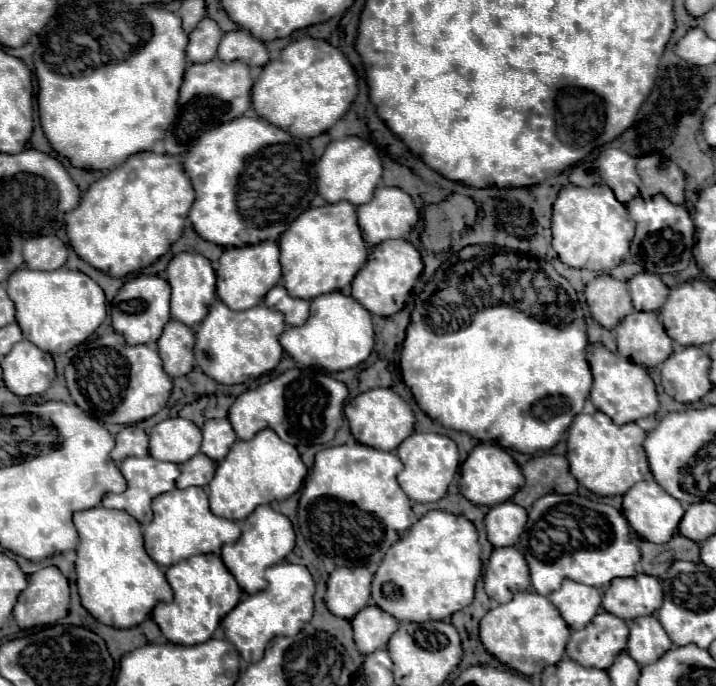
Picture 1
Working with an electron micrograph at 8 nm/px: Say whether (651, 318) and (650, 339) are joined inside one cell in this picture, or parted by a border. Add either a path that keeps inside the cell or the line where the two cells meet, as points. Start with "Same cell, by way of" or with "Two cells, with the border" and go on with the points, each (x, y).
Same cell, by way of (657, 334)

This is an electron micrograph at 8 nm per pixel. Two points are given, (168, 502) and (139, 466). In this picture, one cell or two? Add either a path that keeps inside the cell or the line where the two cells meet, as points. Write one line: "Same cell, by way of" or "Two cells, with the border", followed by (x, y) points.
Two cells, with the border (143, 526), (152, 522), (152, 501), (162, 495), (162, 493), (167, 493), (176, 488)

